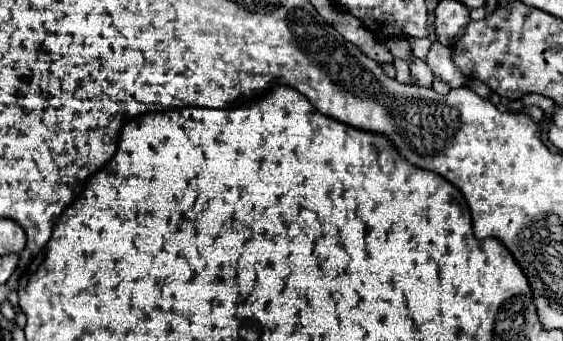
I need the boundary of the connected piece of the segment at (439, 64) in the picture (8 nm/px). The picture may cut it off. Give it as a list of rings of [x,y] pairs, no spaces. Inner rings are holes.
[[[433,42],[427,56],[427,66],[433,70],[435,76],[439,76],[443,82],[447,82],[453,88],[461,88],[465,84],[465,74],[451,60],[451,48],[439,42]]]

